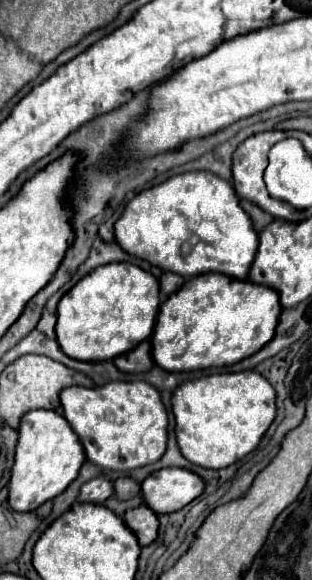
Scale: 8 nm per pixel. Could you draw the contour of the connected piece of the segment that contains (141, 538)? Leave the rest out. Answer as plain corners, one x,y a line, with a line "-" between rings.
146,504
128,510
124,514
124,522
136,534
140,546
152,544
158,536
158,518

